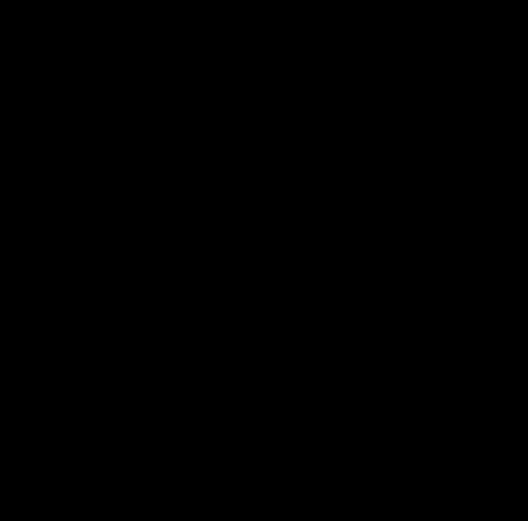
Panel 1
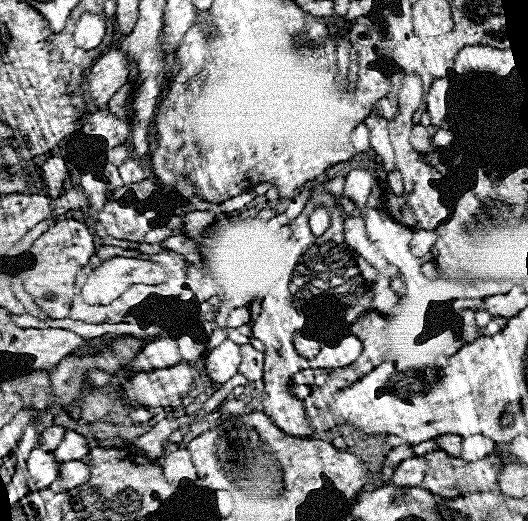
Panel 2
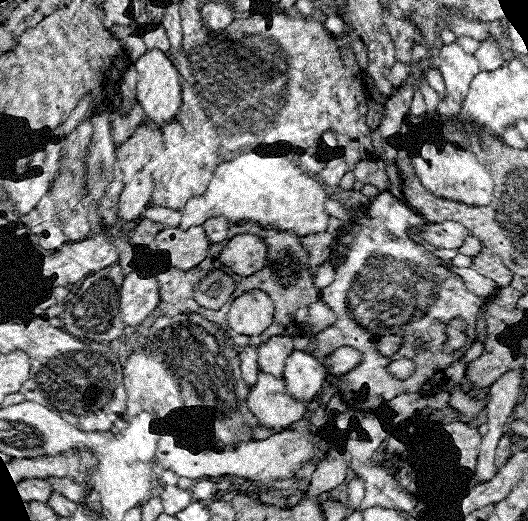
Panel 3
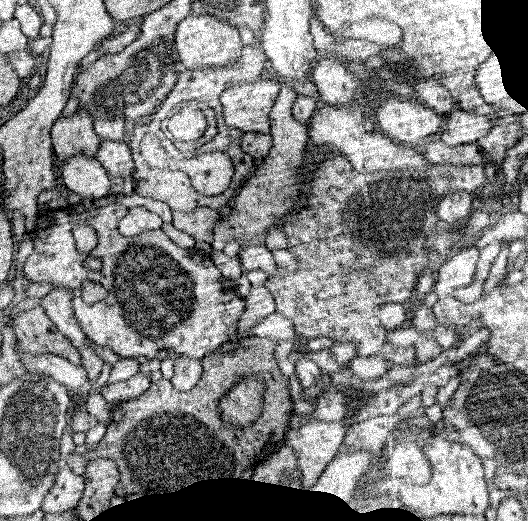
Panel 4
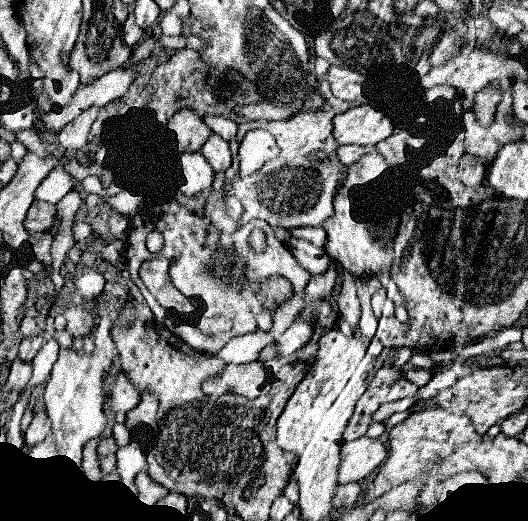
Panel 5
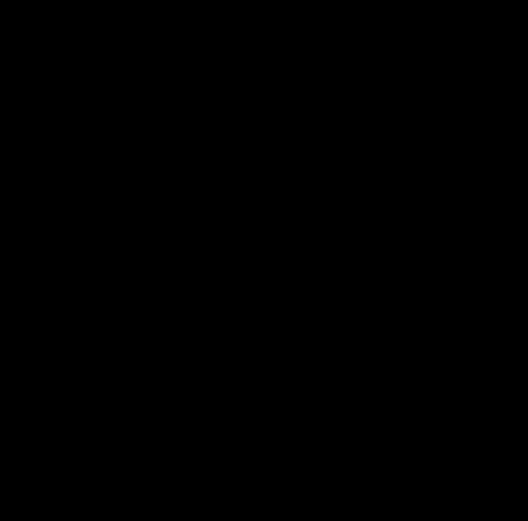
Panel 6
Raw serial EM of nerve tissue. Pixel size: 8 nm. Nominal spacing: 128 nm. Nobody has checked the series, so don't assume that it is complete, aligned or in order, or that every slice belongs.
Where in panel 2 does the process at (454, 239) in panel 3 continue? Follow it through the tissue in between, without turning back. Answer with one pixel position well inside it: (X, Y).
(422, 241)

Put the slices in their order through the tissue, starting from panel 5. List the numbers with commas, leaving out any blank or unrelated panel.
5, 3, 4, 2

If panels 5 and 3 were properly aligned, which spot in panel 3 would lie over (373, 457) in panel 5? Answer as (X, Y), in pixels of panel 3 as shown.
(453, 56)

